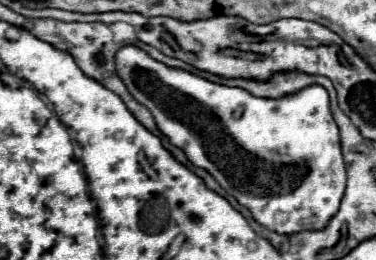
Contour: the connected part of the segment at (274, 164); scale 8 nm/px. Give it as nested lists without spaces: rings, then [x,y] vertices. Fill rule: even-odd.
[[[128,45],[116,54],[116,71],[122,81],[128,83],[134,99],[152,111],[158,129],[168,141],[180,147],[192,165],[206,169],[220,187],[236,197],[266,229],[286,235],[306,229],[322,229],[338,211],[346,187],[346,169],[340,153],[338,127],[332,119],[324,87],[310,85],[290,97],[260,99],[244,89],[216,85],[194,73],[170,69],[150,59],[144,51]],[[128,67],[131,71],[134,69],[134,75],[126,79]]]

